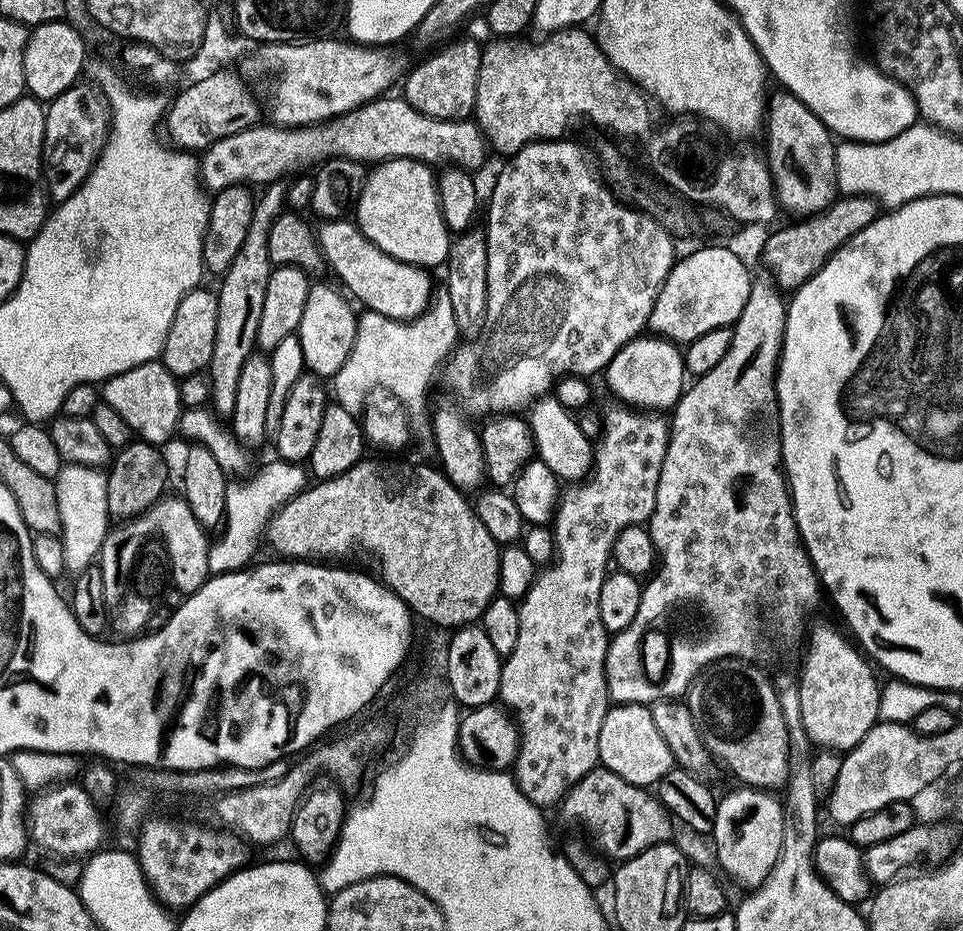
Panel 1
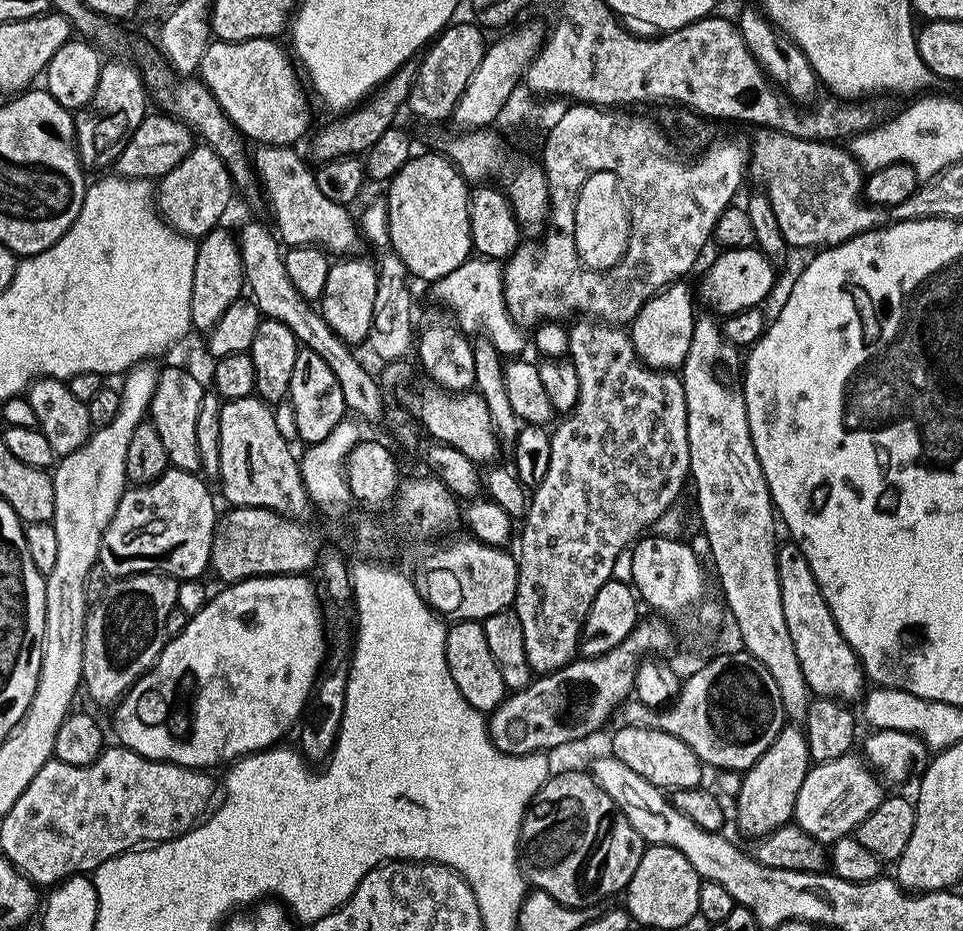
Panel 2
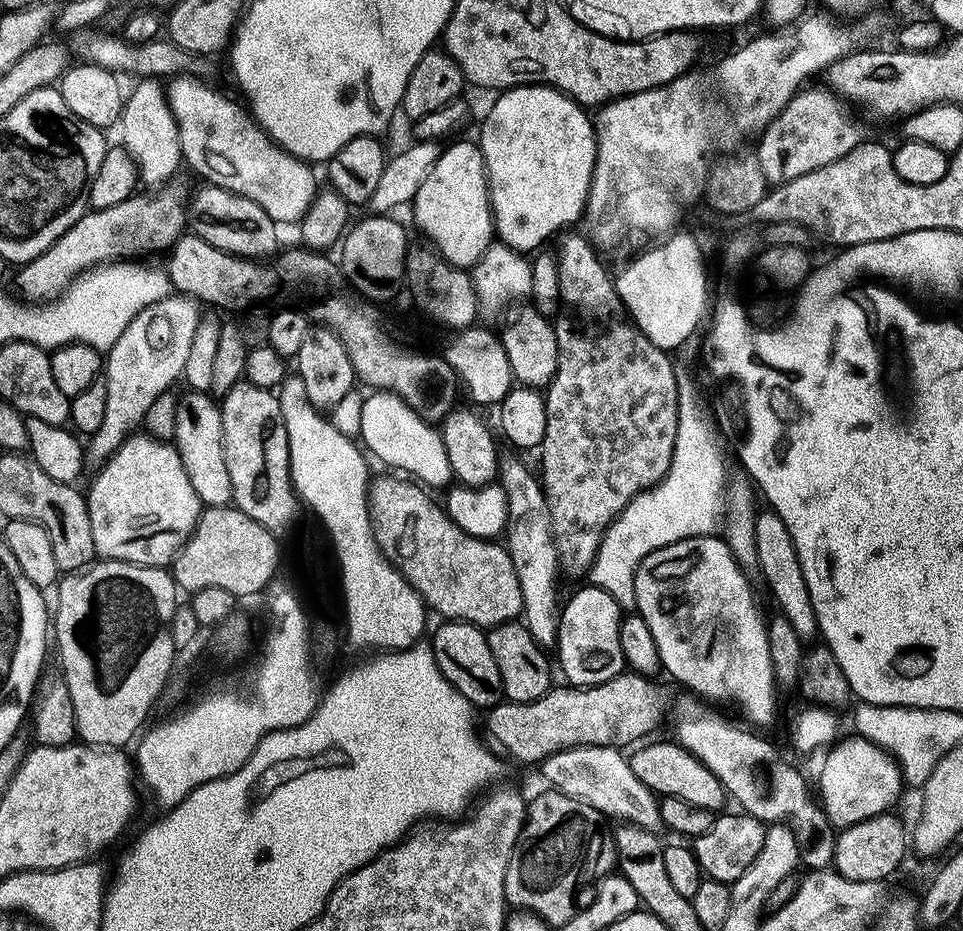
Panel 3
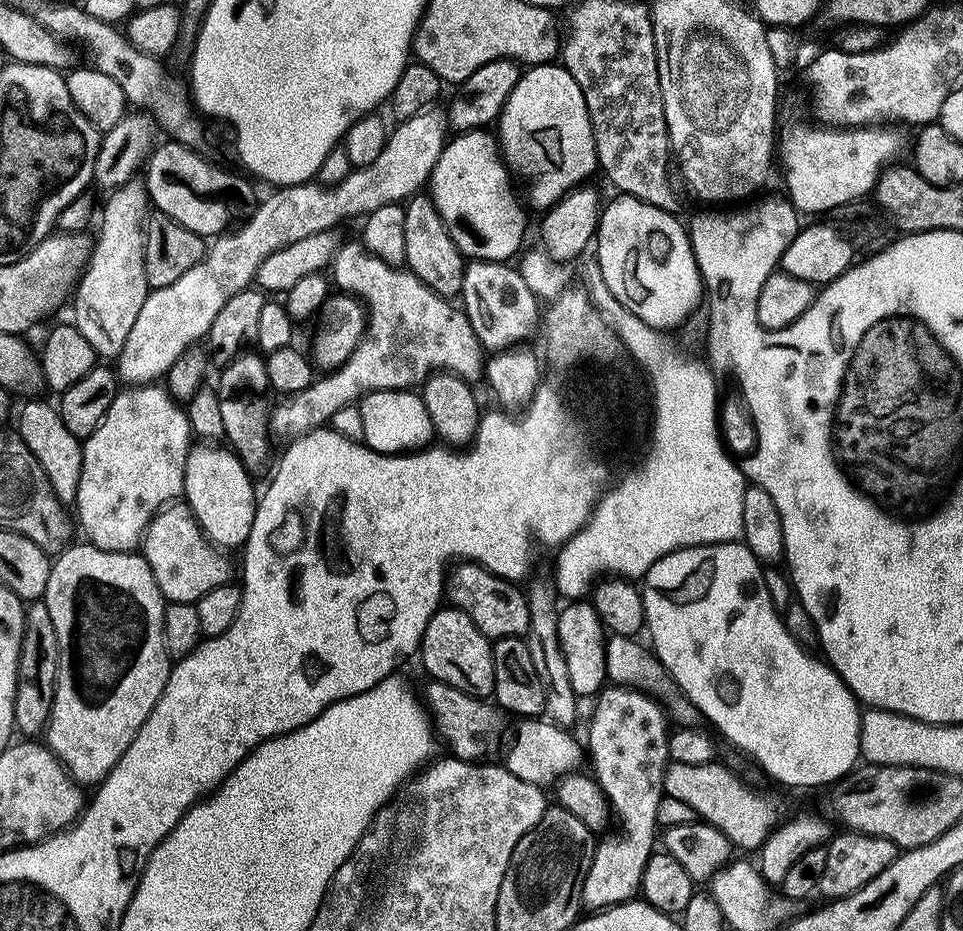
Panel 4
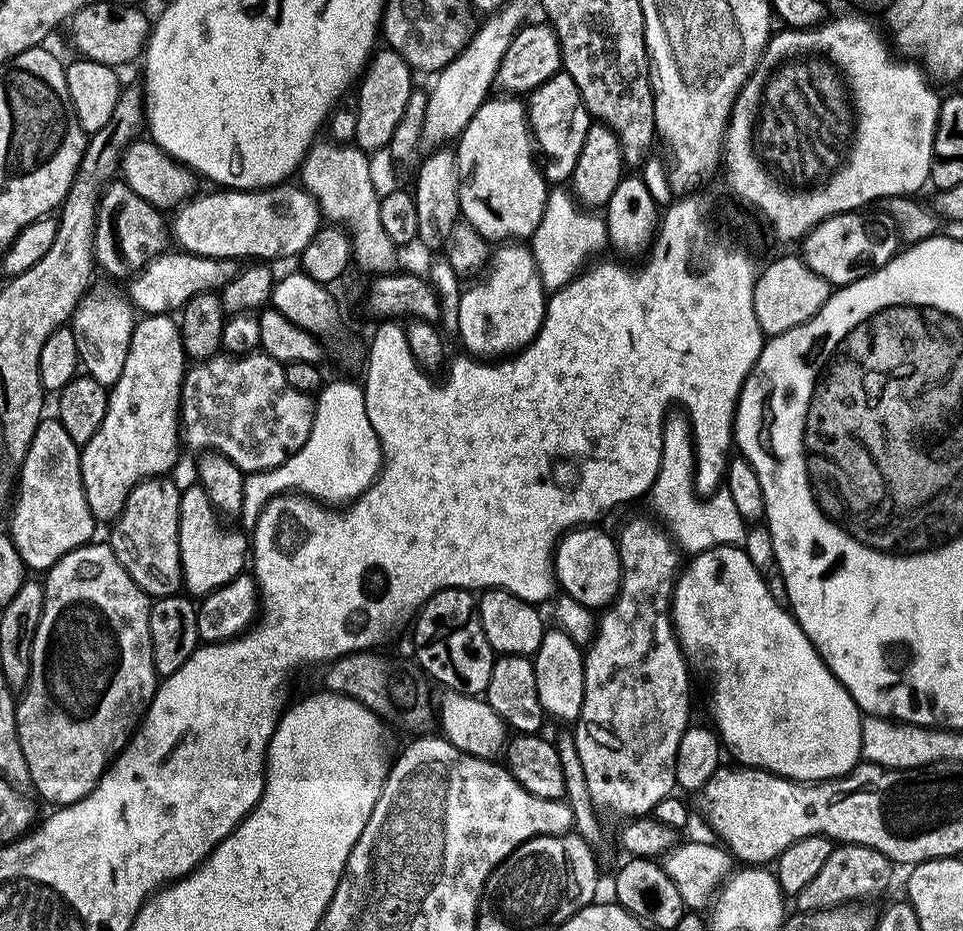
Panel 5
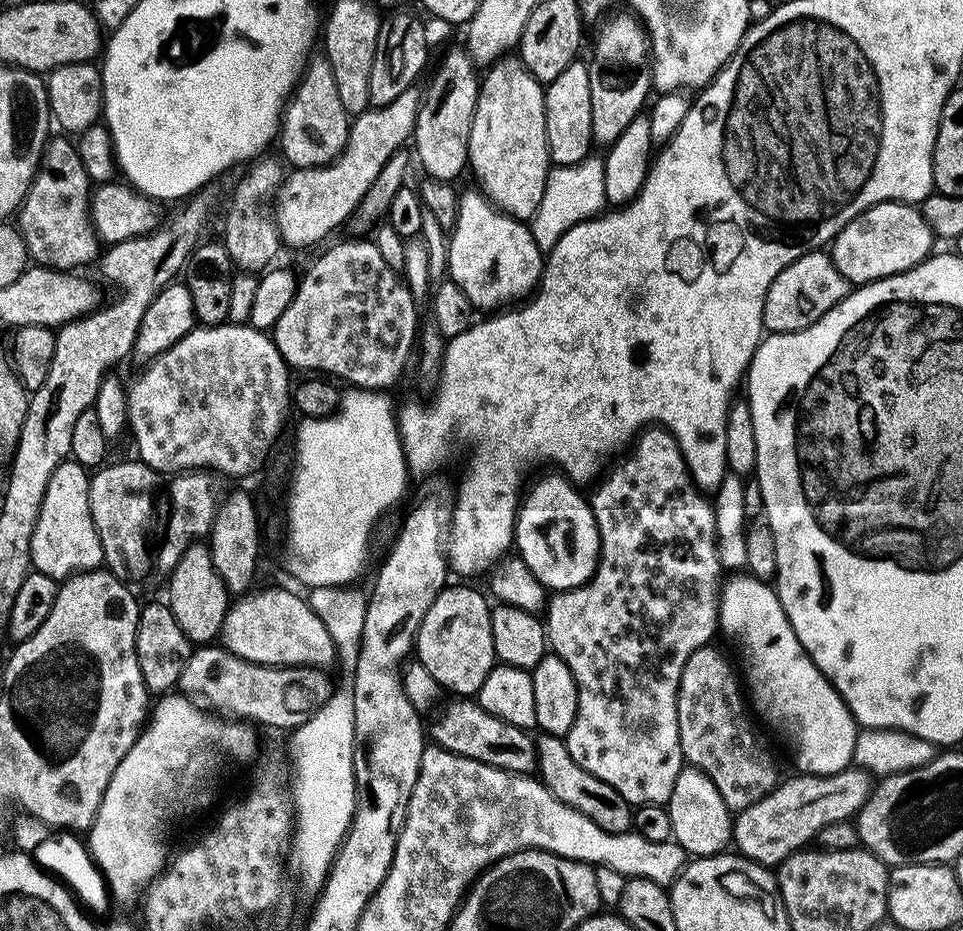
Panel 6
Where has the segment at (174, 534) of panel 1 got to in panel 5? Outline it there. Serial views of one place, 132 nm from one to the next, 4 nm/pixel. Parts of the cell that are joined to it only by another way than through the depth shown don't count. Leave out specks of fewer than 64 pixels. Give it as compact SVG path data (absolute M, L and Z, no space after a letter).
M168 314L145 315L137 319L133 337L130 338L126 364L108 394L106 418L102 418L98 434L94 434L94 438L90 438L90 442L86 442L80 448L82 486L86 502L89 503L89 508L97 521L115 521L124 509L130 490L134 490L138 482L173 471L171 468L175 466L181 452L178 447L178 397L185 371L186 357L179 323Z

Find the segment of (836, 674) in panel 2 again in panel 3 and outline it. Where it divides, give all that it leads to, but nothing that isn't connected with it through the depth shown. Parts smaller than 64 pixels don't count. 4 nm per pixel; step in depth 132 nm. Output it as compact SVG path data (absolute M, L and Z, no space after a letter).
M760 510L754 522L754 546L756 547L756 568L762 579L768 583L772 596L776 599L776 608L786 618L790 618L790 626L801 638L816 636L816 615L810 602L810 594L806 590L806 578L802 578L802 566L798 562L798 550L794 550L794 538L790 538L790 530L786 530L786 522L778 518L771 510Z

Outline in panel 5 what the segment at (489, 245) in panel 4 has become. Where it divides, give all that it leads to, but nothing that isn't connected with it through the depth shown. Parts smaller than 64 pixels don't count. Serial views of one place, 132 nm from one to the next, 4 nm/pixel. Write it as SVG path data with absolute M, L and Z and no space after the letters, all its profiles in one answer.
M508 94L499 98L501 100L495 98L485 100L455 141L454 151L460 183L458 186L460 214L463 223L474 226L474 230L478 230L478 234L482 234L489 242L524 242L534 234L534 230L538 230L538 222L542 222L550 184L544 178L537 153L534 151L525 101Z

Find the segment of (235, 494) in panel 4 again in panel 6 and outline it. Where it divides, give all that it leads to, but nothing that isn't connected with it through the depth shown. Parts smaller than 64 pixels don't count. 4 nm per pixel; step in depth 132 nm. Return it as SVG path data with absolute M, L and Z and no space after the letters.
M197 542L189 546L186 554L182 554L178 566L172 568L167 580L166 603L172 609L174 618L178 618L182 634L186 634L186 638L196 646L204 646L215 641L219 637L220 628L228 612L230 593L214 566L212 552L207 543Z

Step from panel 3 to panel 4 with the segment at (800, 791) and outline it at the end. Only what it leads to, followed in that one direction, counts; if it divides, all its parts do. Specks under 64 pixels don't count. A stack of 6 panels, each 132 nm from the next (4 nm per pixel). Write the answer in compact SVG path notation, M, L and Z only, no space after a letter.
M609 635L604 642L606 654L606 677L613 685L622 688L634 688L638 692L647 692L649 696L660 701L665 713L673 725L680 728L695 728L701 723L700 711L684 697L674 678L662 666L647 643L639 644L639 639L631 636Z

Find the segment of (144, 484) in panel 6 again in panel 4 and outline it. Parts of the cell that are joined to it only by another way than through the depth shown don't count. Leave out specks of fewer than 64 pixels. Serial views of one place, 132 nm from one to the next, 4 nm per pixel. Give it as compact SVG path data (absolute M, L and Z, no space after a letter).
M187 503L165 504L148 523L142 537L142 555L158 582L165 601L173 604L196 604L210 590L229 583L232 564L215 544L209 544Z

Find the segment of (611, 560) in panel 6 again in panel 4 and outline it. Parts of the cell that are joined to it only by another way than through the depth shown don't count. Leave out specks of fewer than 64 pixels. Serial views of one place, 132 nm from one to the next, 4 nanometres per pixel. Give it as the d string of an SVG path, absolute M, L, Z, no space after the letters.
M608 686L603 689L595 697L594 703L596 703L596 709L592 712L592 721L588 724L588 744L586 740L586 756L592 759L592 769L590 769L591 775L594 777L597 784L600 785L600 789L604 792L604 796L608 800L608 806L611 815L620 823L620 832L616 832L613 836L605 835L603 839L596 845L596 853L594 858L590 862L590 870L586 870L586 882L582 882L582 898L580 899L581 905L589 913L602 912L606 908L613 908L619 904L626 904L629 900L633 899L641 891L640 879L644 877L644 867L646 862L652 856L654 851L654 845L658 840L658 825L656 822L656 815L658 814L658 802L660 797L664 795L664 772L668 769L670 759L668 756L668 740L670 735L670 720L666 715L659 700L648 695L647 692L638 692L634 688L622 688L619 686Z

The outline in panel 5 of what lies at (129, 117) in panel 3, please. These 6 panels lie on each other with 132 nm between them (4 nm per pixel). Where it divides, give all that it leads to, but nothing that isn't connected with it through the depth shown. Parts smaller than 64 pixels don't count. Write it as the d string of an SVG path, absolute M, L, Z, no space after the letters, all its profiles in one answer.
M89 295L80 301L70 321L70 327L78 342L83 371L100 385L111 388L116 384L129 354L130 338L136 328L136 310L127 300L103 300Z

